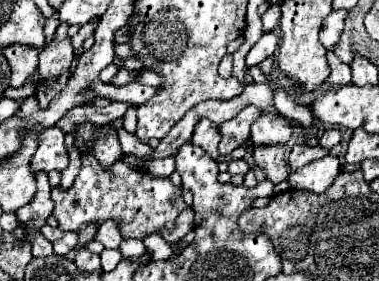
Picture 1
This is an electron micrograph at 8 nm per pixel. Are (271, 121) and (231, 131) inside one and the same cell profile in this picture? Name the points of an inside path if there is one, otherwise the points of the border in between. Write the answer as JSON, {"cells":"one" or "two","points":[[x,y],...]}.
{"cells":"two","points":[[250,143],[252,123],[254,123],[254,121],[256,121],[256,119],[260,117],[261,112]]}

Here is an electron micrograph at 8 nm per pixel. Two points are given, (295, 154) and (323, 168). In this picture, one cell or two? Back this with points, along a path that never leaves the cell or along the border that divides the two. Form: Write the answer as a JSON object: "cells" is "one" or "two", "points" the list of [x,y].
{"cells":"two","points":[[291,172],[299,171],[308,163],[311,163],[312,161],[317,161],[318,159],[323,159],[324,157],[327,157],[329,155]]}

